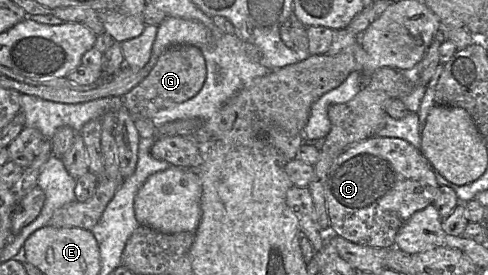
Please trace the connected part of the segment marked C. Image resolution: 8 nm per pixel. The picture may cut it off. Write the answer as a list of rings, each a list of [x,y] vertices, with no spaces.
[[[378,136],[370,137],[349,146],[337,157],[337,159],[330,167],[325,181],[325,200],[330,220],[330,227],[336,233],[336,235],[355,244],[373,248],[391,248],[395,246],[396,236],[402,226],[410,219],[410,217],[414,213],[426,208],[428,205],[432,205],[437,198],[438,190],[439,184],[436,180],[434,170],[419,149],[415,148],[408,141],[400,138]]]

